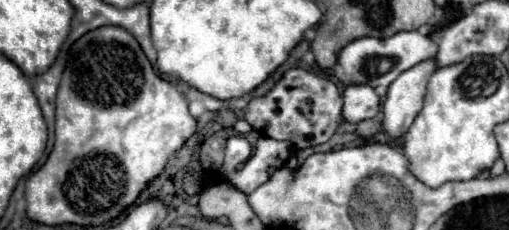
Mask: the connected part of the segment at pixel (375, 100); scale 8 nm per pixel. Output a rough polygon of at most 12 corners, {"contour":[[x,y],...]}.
{"contour":[[368,84],[344,90],[342,116],[362,122],[380,112],[380,96]]}

